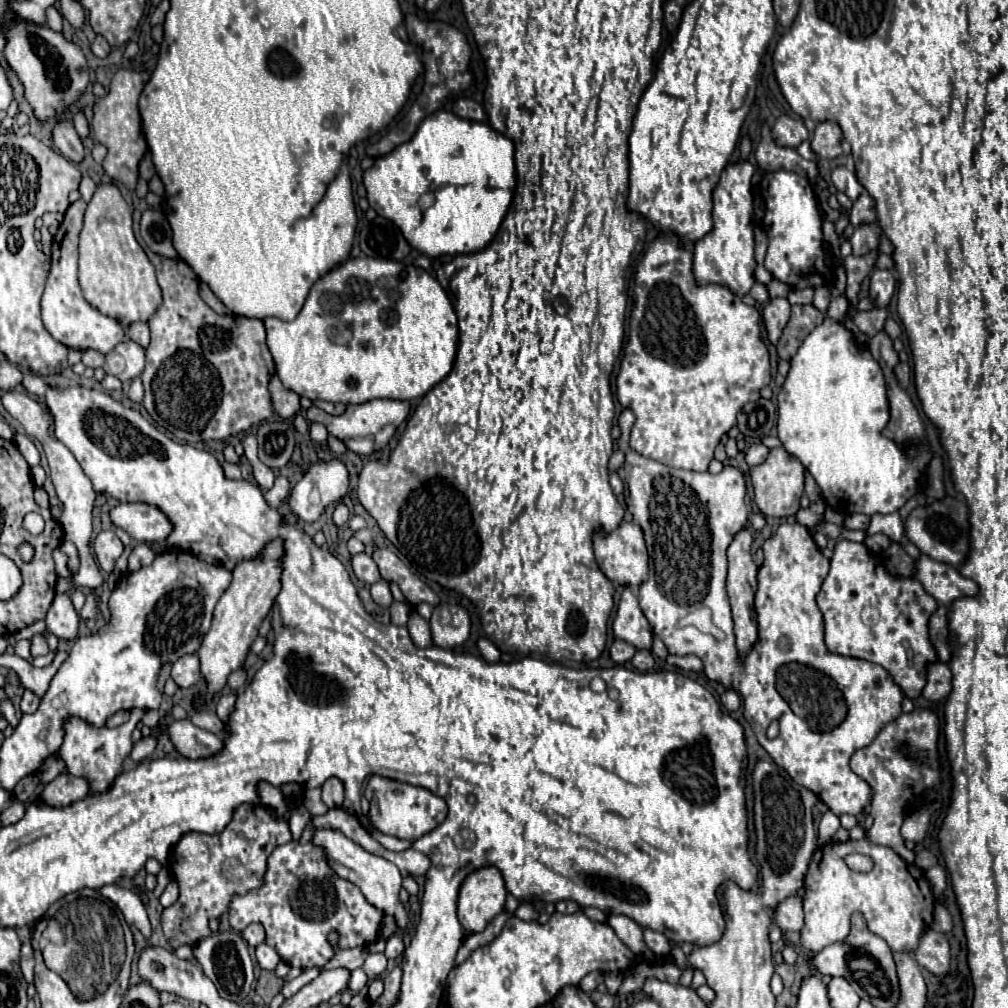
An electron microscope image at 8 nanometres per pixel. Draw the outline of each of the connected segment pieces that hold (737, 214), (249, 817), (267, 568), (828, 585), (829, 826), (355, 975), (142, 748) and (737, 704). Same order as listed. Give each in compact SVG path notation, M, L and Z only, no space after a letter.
M750 161L730 163L712 191L712 221L714 229L696 243L694 249L694 277L698 285L718 283L728 287L734 295L744 297L754 285L754 233L752 233L752 191L750 179L758 171Z
M246 803L240 805L234 811L234 817L230 821L230 825L226 825L226 829L218 835L204 835L204 833L186 833L178 845L172 851L172 861L170 861L170 869L174 879L180 885L180 897L178 901L164 909L162 913L162 929L164 935L168 939L168 943L174 947L178 945L196 945L202 937L210 935L208 929L208 919L210 917L220 917L222 913L228 911L228 903L230 897L234 893L246 893L250 889L256 889L262 885L262 875L266 871L266 859L270 857L270 853L274 851L278 845L282 845L292 841L292 833L289 829L289 822L280 819L270 813L270 809L266 809L264 805L254 805L254 803Z
M274 539L266 543L262 549L260 557L254 559L242 559L232 575L234 581L226 589L226 593L220 597L216 609L214 609L214 619L210 631L204 635L202 647L198 651L200 657L200 671L206 679L208 685L208 695L212 697L226 685L226 677L240 669L250 645L258 637L258 629L264 621L264 617L270 613L280 589L282 589L282 559L284 559L284 545L282 539Z
M840 539L834 547L830 573L822 583L820 595L816 595L816 603L824 617L824 641L830 653L878 663L892 675L894 683L908 699L916 699L922 695L922 685L926 685L926 669L928 665L938 661L928 633L928 619L938 609L938 603L924 591L922 583L916 577L890 575L884 567L884 561L874 555L864 543Z
M826 811L822 815L822 821L820 821L820 835L818 835L818 845L824 845L828 843L834 833L840 829L840 819L832 813L832 811Z
M354 969L352 973L350 973L350 981L348 981L348 989L352 991L352 993L358 993L364 985L368 983L368 977L366 977L366 973L362 971L362 969Z
M156 735L142 737L142 739L140 739L138 743L134 743L134 747L132 747L132 753L130 753L132 761L134 761L134 763L142 763L144 759L148 759L148 757L152 755L152 751L156 749L156 745L158 745L158 737L156 737Z
M727 689L720 697L721 705L728 711L734 712L742 707L742 700L739 694L732 690Z

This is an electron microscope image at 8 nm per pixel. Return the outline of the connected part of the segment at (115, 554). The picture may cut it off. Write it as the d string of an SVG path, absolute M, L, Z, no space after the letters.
M100 531L96 541L94 541L94 553L98 557L98 563L100 567L110 573L114 569L114 563L116 559L122 555L124 551L124 545L122 541L116 537L114 531Z

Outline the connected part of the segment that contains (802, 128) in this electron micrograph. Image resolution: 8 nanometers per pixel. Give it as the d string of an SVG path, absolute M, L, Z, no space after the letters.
M782 115L772 127L772 137L780 147L798 147L802 141L808 139L808 129L802 119Z

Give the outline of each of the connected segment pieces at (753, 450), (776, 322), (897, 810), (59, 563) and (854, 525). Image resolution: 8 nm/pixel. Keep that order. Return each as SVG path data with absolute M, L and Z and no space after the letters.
M754 443L754 445L750 445L748 451L746 451L746 463L748 463L750 467L760 465L760 463L768 457L768 451L770 451L770 449L768 449L764 443Z
M772 299L762 311L762 321L764 321L768 341L774 347L778 345L778 337L782 335L788 317L790 317L790 303L786 299Z
M914 709L912 713L902 713L898 719L886 723L880 729L880 733L874 737L874 741L868 747L854 751L850 759L852 771L872 787L870 815L874 817L874 825L868 831L870 839L876 845L892 847L906 863L914 863L914 853L906 849L904 839L900 835L902 819L908 807L914 803L918 791L920 795L926 789L938 791L942 783L938 737L940 737L940 721L936 713L928 709Z
M60 549L54 551L54 563L56 575L58 575L60 579L62 579L62 577L72 577L72 571L68 569L68 557L66 557Z
M861 513L847 515L844 520L846 529L866 529L870 523L870 517Z

